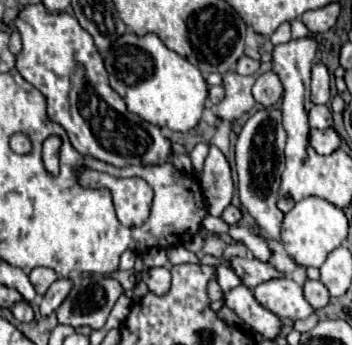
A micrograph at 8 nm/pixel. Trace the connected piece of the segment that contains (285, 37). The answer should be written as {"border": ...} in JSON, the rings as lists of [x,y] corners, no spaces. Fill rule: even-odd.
{"border":[[[284,22],[272,36],[270,36],[270,40],[272,40],[272,44],[282,44],[282,42],[288,42],[292,36],[290,36],[290,24],[288,22]]]}

